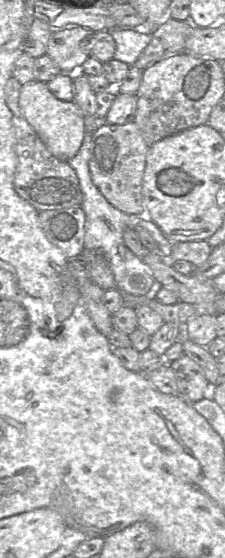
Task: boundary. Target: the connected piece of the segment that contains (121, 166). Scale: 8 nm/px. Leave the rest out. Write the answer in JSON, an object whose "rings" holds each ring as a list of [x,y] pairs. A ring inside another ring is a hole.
{"rings":[[[105,121],[93,133],[88,162],[92,182],[111,205],[126,214],[136,216],[146,214],[142,180],[149,148],[134,122],[118,125]]]}

